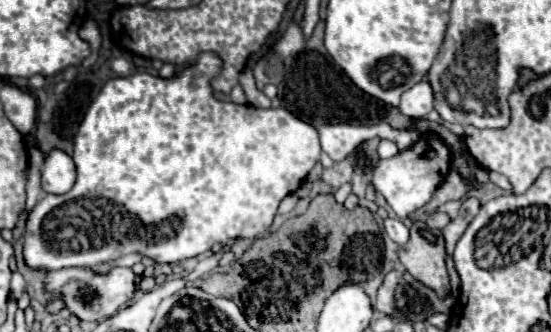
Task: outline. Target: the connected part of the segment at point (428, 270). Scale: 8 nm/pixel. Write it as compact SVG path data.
M414 221L410 227L410 241L404 247L404 253L398 253L406 271L436 291L440 299L450 295L450 281L446 271L446 251L444 237L438 229L430 229L422 221Z

